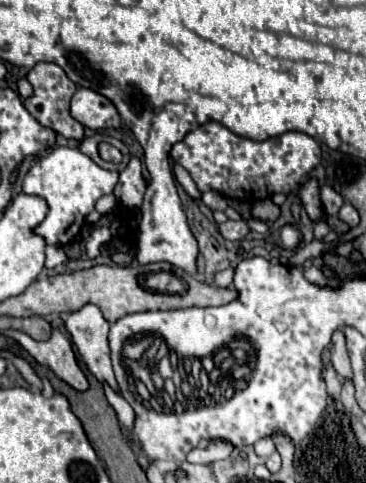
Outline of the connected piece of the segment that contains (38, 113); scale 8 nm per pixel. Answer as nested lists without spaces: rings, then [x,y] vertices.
[[[37,63],[29,73],[27,73],[27,79],[29,83],[33,85],[33,95],[27,97],[23,103],[25,103],[25,109],[43,125],[43,127],[49,127],[53,129],[55,133],[63,135],[65,139],[71,139],[71,141],[77,141],[77,139],[83,139],[83,125],[79,121],[75,121],[69,113],[69,101],[73,97],[73,93],[77,91],[75,83],[65,75],[65,71],[55,65],[55,63]]]

